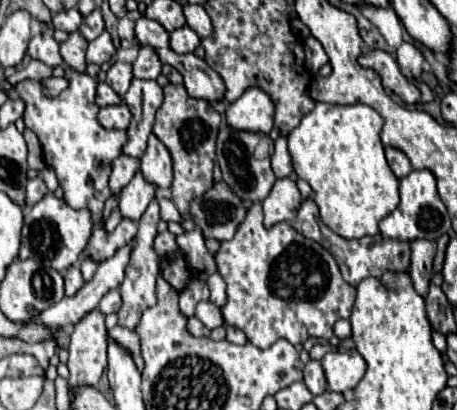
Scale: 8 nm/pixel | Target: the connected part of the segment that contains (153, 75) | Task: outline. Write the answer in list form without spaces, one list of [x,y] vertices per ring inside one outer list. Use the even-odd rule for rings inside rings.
[[[139,48],[139,56],[133,64],[133,76],[143,80],[157,80],[161,74],[161,62],[151,48]]]

